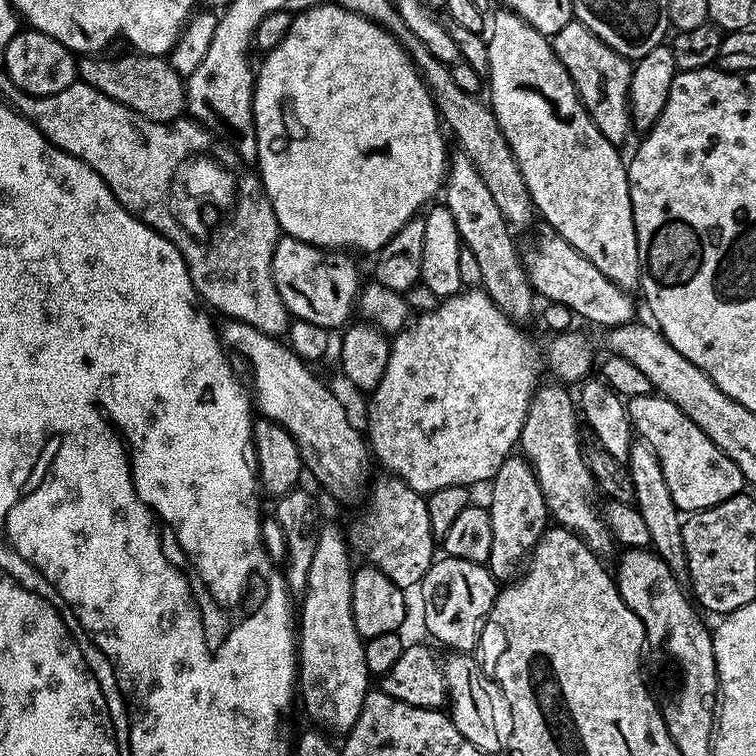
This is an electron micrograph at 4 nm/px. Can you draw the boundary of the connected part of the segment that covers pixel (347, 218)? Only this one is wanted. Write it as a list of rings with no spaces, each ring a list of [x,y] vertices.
[[[318,2],[312,8],[295,13],[290,30],[286,30],[282,42],[278,42],[278,46],[270,49],[263,59],[264,61],[261,64],[259,61],[258,64],[252,103],[252,117],[256,123],[254,149],[256,148],[256,156],[260,159],[258,175],[274,206],[274,214],[278,218],[281,229],[287,235],[325,250],[357,248],[360,252],[379,253],[386,246],[386,242],[390,242],[390,238],[394,238],[394,234],[402,230],[407,220],[413,219],[429,203],[427,200],[431,196],[441,195],[448,170],[450,148],[444,145],[446,132],[442,127],[442,117],[436,111],[436,103],[432,101],[432,95],[429,94],[424,79],[420,77],[419,70],[412,65],[407,50],[386,29],[350,10],[339,8],[334,2],[328,2],[328,4]]]

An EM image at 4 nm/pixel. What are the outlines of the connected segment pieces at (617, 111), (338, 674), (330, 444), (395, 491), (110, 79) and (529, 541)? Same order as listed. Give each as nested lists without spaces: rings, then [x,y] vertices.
[[[573,18],[558,30],[556,36],[551,37],[552,49],[566,66],[570,78],[580,95],[582,106],[590,114],[594,126],[605,135],[610,143],[624,146],[628,135],[634,132],[632,110],[628,107],[628,91],[630,78],[634,67],[633,61],[627,56],[618,54],[598,34],[594,34],[581,20]]]
[[[334,525],[319,529],[314,550],[314,562],[310,562],[308,586],[302,593],[304,605],[298,608],[298,684],[302,686],[302,698],[307,712],[321,727],[328,730],[337,728],[340,734],[347,733],[354,726],[361,713],[364,699],[368,697],[370,669],[364,657],[365,641],[354,626],[354,614],[350,610],[350,586],[354,563],[348,557],[348,548]]]
[[[228,320],[224,325],[221,323],[218,335],[229,353],[237,352],[252,360],[256,367],[251,388],[255,407],[261,417],[276,421],[296,439],[307,475],[312,475],[336,500],[356,500],[360,491],[362,496],[369,483],[370,448],[365,433],[352,425],[343,402],[308,369],[311,367],[287,343],[277,337],[259,332],[241,320]]]
[[[385,475],[385,480],[380,480],[376,485],[371,485],[368,496],[368,513],[360,520],[360,536],[368,543],[369,565],[378,567],[382,574],[386,574],[398,587],[408,590],[410,586],[419,585],[420,580],[430,570],[433,560],[438,556],[438,540],[432,535],[430,526],[430,514],[428,513],[427,499],[421,493],[415,492],[410,486],[406,486],[402,481],[397,480],[395,476]]]
[[[128,50],[125,56],[108,55],[81,55],[78,60],[79,79],[94,90],[106,94],[113,104],[126,106],[156,123],[170,123],[185,115],[185,77],[179,76],[165,57],[146,56],[135,50]]]
[[[513,454],[509,456],[506,462],[502,462],[502,466],[495,472],[490,481],[490,487],[492,487],[492,501],[487,501],[486,507],[490,514],[490,526],[494,530],[494,546],[490,546],[486,567],[496,577],[497,581],[508,582],[525,567],[532,551],[536,549],[536,543],[544,537],[550,524],[550,513],[534,470],[523,455]]]

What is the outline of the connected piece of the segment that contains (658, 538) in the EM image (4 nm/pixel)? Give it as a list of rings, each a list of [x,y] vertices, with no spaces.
[[[633,439],[626,467],[630,478],[633,479],[634,507],[640,513],[640,520],[646,522],[646,527],[650,529],[651,551],[655,552],[662,562],[666,562],[666,566],[670,566],[676,577],[687,577],[686,546],[682,542],[684,520],[680,508],[674,506],[674,498],[670,498],[670,486],[666,486],[666,477],[662,474],[658,454],[654,454],[654,450],[646,441]]]

